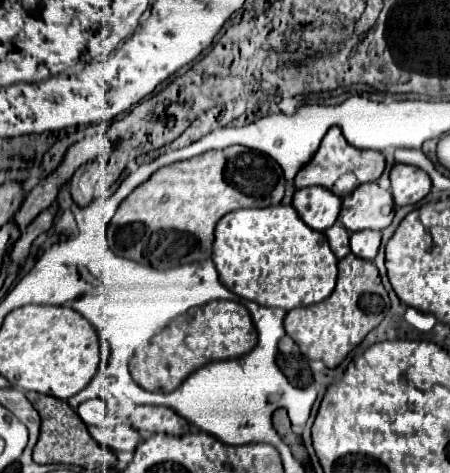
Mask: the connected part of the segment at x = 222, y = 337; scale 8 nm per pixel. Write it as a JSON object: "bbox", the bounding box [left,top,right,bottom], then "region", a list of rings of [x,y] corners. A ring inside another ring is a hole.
{"bbox":[130,300,258,392],"region":[[[214,300],[210,304],[190,308],[186,314],[180,314],[172,320],[164,332],[156,334],[142,354],[134,354],[130,360],[132,380],[148,392],[172,392],[176,390],[186,376],[190,376],[200,366],[214,360],[228,360],[248,354],[258,342],[258,332],[252,324],[250,312],[228,300]]]}

